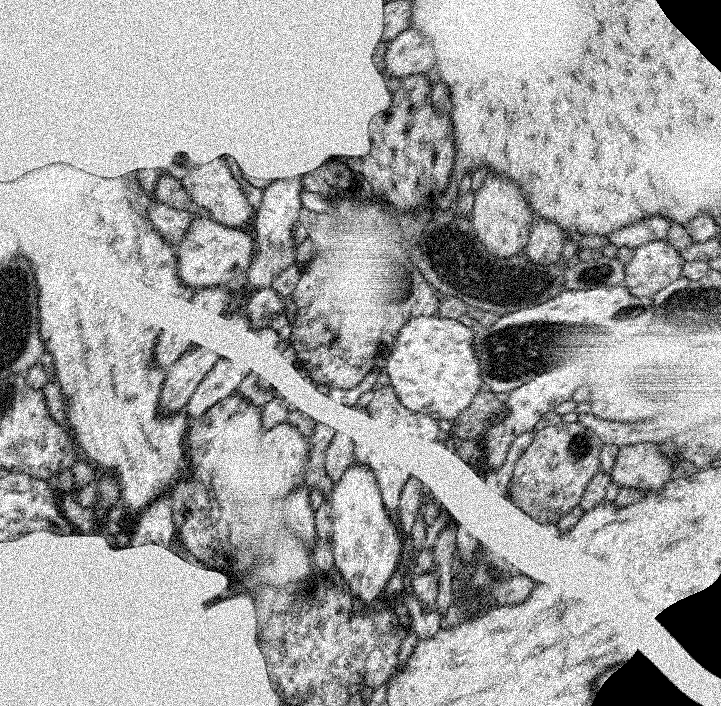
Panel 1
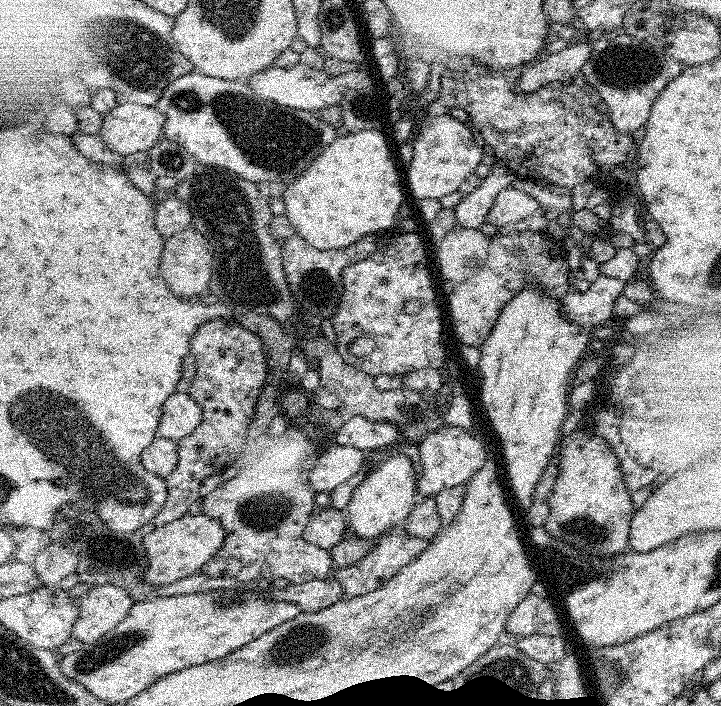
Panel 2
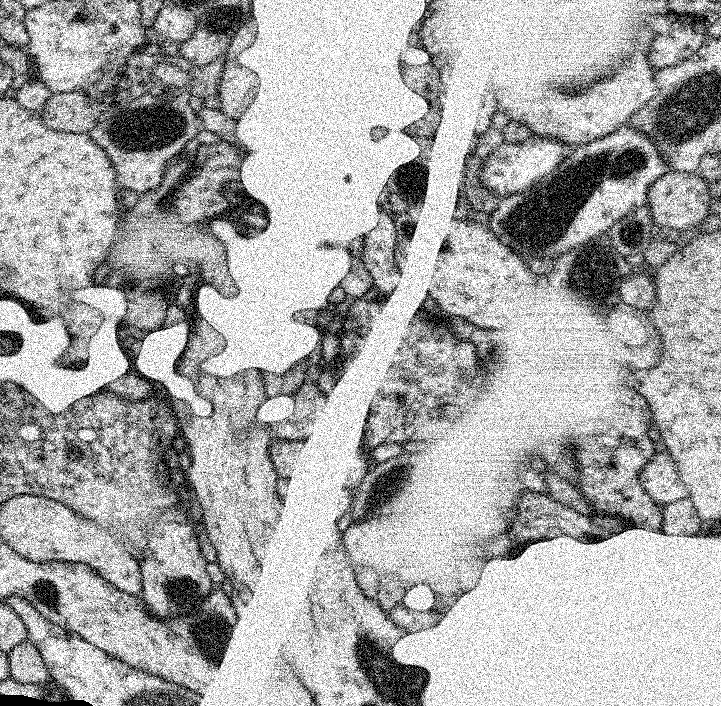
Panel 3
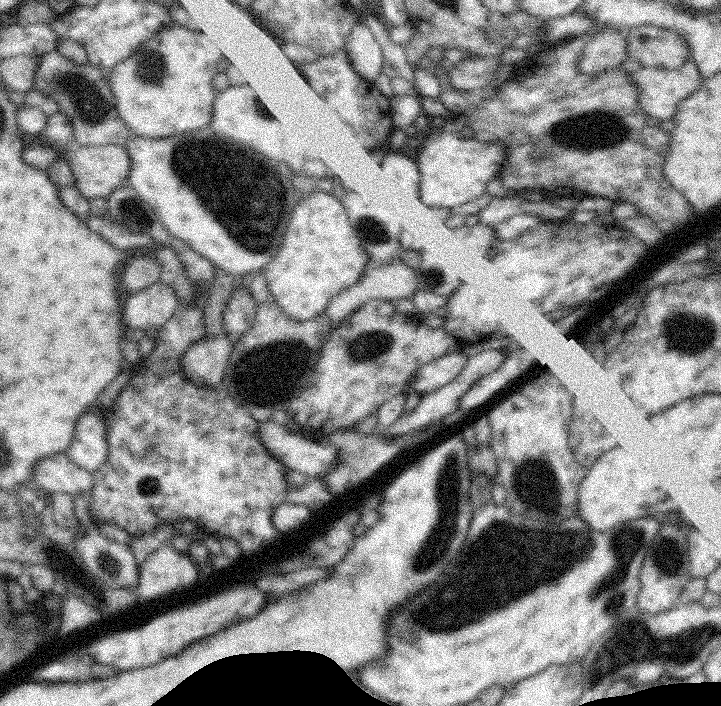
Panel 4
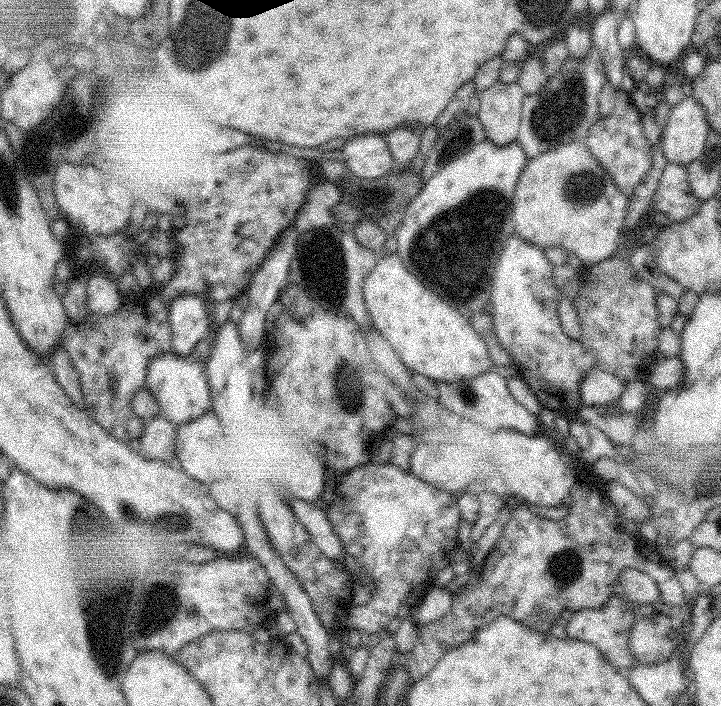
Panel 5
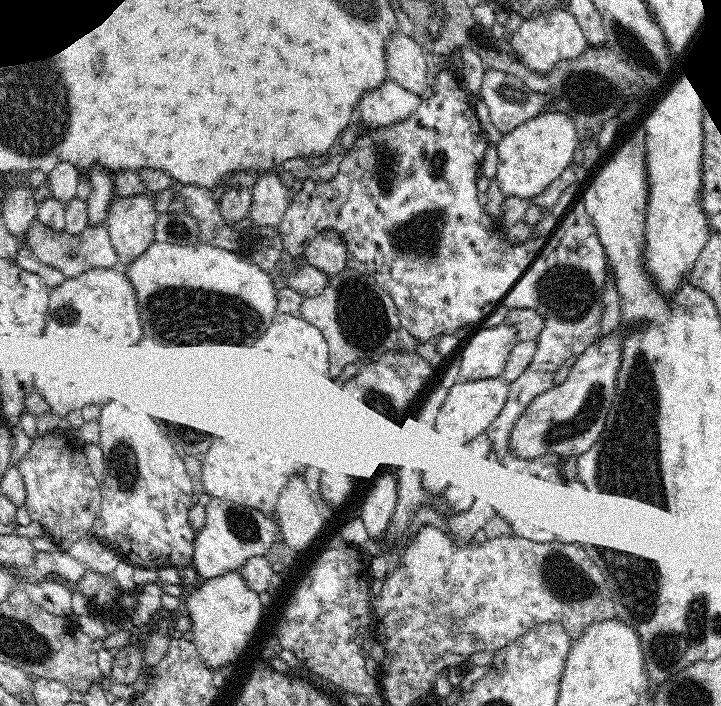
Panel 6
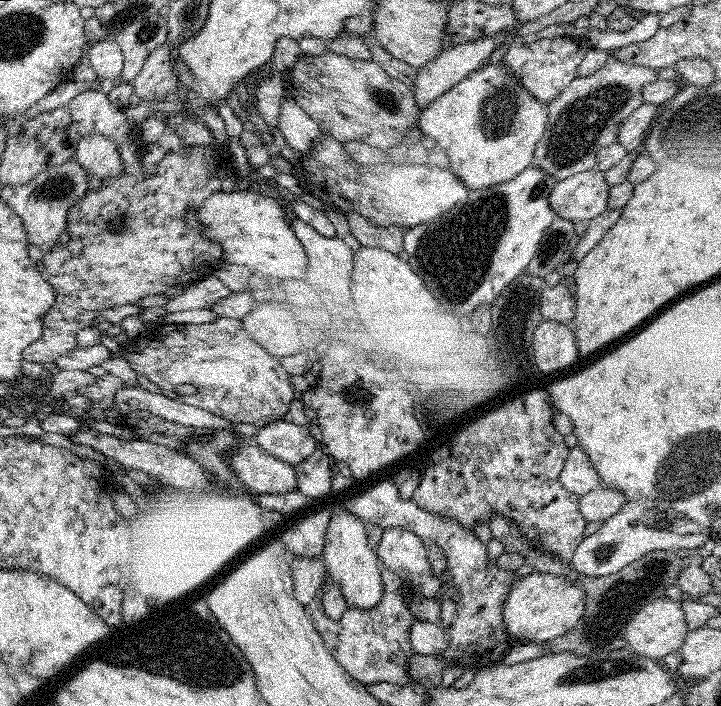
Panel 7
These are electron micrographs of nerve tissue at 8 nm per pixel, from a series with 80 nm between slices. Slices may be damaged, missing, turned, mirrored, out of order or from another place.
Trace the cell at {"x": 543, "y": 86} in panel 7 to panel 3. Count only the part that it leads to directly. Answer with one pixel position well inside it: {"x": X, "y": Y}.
{"x": 676, "y": 36}

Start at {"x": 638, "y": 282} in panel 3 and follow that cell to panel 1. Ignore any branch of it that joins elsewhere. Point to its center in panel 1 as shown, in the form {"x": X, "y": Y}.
{"x": 544, "y": 247}

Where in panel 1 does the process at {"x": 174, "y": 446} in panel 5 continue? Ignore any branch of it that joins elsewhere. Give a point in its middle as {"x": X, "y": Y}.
{"x": 171, "y": 222}

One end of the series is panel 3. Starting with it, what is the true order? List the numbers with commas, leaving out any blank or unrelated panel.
3, 2, 1, 7, 5, 4, 6

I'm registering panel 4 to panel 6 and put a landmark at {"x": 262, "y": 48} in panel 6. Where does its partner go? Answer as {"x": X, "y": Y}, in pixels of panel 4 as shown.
{"x": 9, "y": 339}

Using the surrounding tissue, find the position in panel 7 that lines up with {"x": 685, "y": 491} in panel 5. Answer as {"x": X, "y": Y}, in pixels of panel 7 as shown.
{"x": 176, "y": 52}

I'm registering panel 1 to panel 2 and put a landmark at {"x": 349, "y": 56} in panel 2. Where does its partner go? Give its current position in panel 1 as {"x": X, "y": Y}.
{"x": 543, "y": 426}

